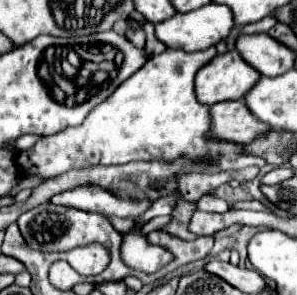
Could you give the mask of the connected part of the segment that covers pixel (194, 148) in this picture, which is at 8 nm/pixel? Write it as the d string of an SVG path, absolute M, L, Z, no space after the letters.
M211 47L211 49L199 51L199 53L185 53L185 51L165 49L163 53L149 57L149 59L147 59L147 63L143 65L143 69L139 69L139 73L133 73L127 81L123 81L123 83L113 91L113 95L111 95L111 97L107 97L107 101L103 101L101 105L97 105L97 107L89 113L89 117L85 119L85 123L83 123L83 125L79 125L79 127L67 127L67 129L63 129L63 131L59 131L59 133L55 133L55 135L43 137L43 139L39 139L31 149L21 151L21 153L19 153L19 155L21 155L21 159L17 159L17 167L19 167L19 171L21 171L19 175L21 175L21 177L41 175L41 177L45 177L45 179L51 179L51 177L63 175L63 173L67 173L67 171L71 171L71 169L79 169L79 167L85 167L85 165L123 165L123 163L129 163L129 161L167 161L167 163L171 163L171 161L175 161L175 159L183 159L183 157L185 157L185 159L189 159L189 161L207 163L207 165L211 165L211 167L213 167L213 169L217 169L217 171L245 169L245 167L249 167L249 165L255 165L255 159L259 159L259 161L261 161L261 165L257 165L257 167L263 167L263 165L265 165L263 157L255 157L255 155L245 153L241 143L229 143L229 141L219 141L219 139L209 137L209 129L211 129L211 113L209 113L209 105L203 105L203 103L195 97L195 91L193 91L193 89L195 89L195 83L193 83L193 79L195 79L195 73L197 73L203 65L207 65L215 55L217 55L217 51L215 51L215 47Z

